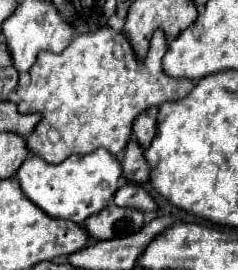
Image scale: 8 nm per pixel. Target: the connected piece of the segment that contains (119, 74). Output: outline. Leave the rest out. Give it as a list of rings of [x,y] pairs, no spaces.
[[[106,27],[106,29],[98,29],[98,33],[86,33],[74,37],[72,43],[62,53],[42,53],[42,57],[38,57],[38,61],[34,63],[34,69],[30,69],[28,81],[16,87],[16,93],[20,97],[18,111],[42,115],[40,123],[26,139],[28,151],[52,165],[62,163],[72,153],[90,153],[100,147],[104,147],[112,155],[120,155],[132,135],[132,121],[142,111],[162,105],[166,101],[184,99],[194,87],[194,81],[170,81],[170,77],[162,73],[162,57],[166,49],[168,49],[168,41],[164,33],[156,31],[152,37],[152,45],[148,49],[148,57],[140,63],[134,57],[128,39],[122,33]]]

